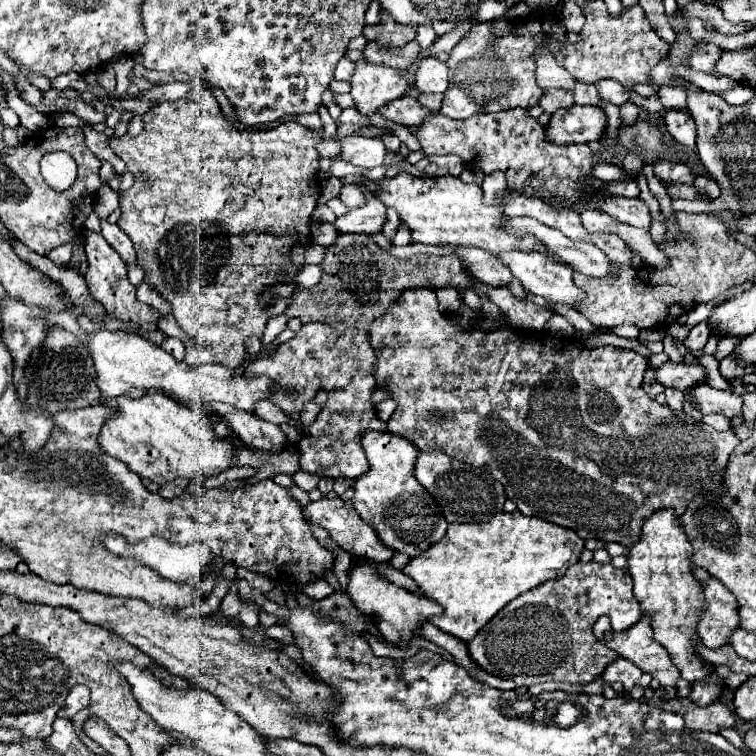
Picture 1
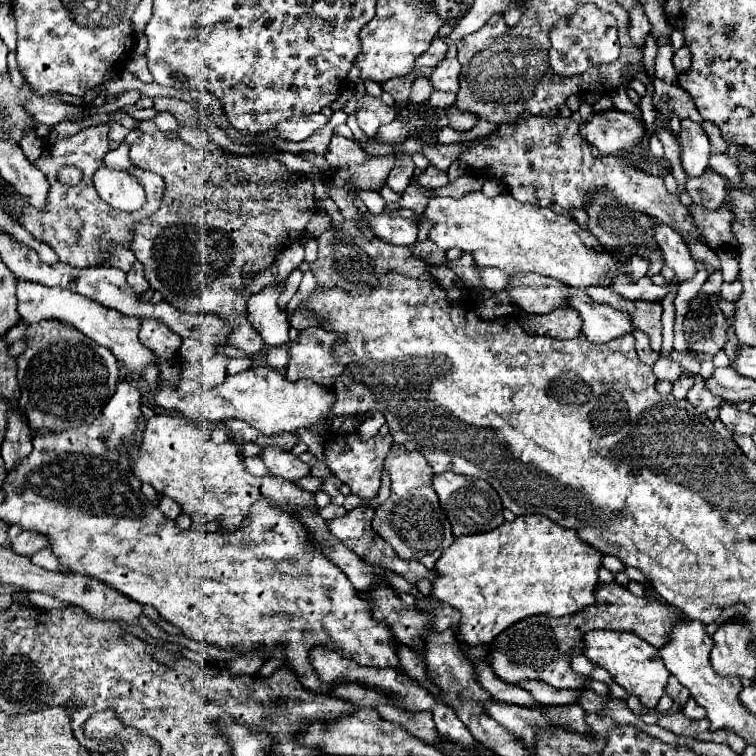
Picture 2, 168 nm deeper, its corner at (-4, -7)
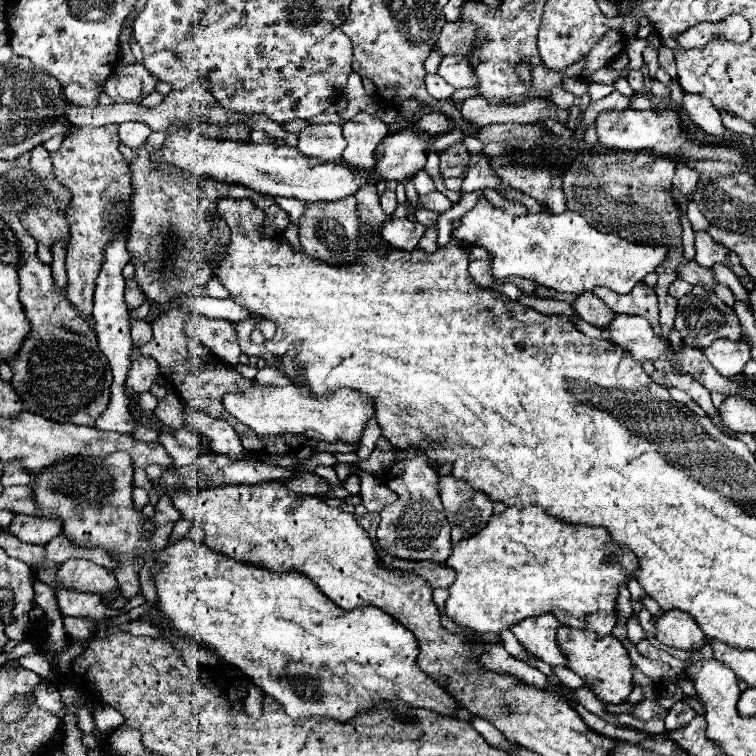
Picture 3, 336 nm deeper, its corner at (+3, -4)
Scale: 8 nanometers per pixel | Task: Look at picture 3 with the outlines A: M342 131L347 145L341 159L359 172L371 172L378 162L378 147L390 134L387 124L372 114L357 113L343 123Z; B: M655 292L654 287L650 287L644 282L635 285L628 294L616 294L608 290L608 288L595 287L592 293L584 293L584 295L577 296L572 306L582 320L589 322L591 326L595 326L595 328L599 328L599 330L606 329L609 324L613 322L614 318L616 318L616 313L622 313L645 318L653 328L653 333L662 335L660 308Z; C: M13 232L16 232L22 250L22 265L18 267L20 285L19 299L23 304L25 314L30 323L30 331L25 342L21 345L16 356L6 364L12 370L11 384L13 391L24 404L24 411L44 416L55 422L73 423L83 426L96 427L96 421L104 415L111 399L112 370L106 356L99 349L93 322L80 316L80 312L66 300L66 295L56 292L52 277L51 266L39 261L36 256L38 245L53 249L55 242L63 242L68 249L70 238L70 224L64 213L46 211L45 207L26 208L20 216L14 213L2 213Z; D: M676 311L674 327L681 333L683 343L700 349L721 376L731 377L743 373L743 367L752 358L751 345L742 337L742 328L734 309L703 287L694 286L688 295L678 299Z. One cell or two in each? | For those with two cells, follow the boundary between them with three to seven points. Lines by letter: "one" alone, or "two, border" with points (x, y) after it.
A: one
B: two, border (592, 293), (596, 294), (616, 312)
C: two, border (19, 216), (21, 226), (38, 244)
D: two, border (743, 339), (729, 340), (718, 338), (707, 347), (700, 349)

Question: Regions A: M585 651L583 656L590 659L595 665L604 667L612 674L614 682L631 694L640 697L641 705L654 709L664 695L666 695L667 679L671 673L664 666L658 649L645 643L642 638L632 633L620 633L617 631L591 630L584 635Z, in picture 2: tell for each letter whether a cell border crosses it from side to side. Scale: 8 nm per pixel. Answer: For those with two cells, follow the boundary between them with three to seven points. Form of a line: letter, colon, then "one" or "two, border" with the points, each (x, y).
A: one

